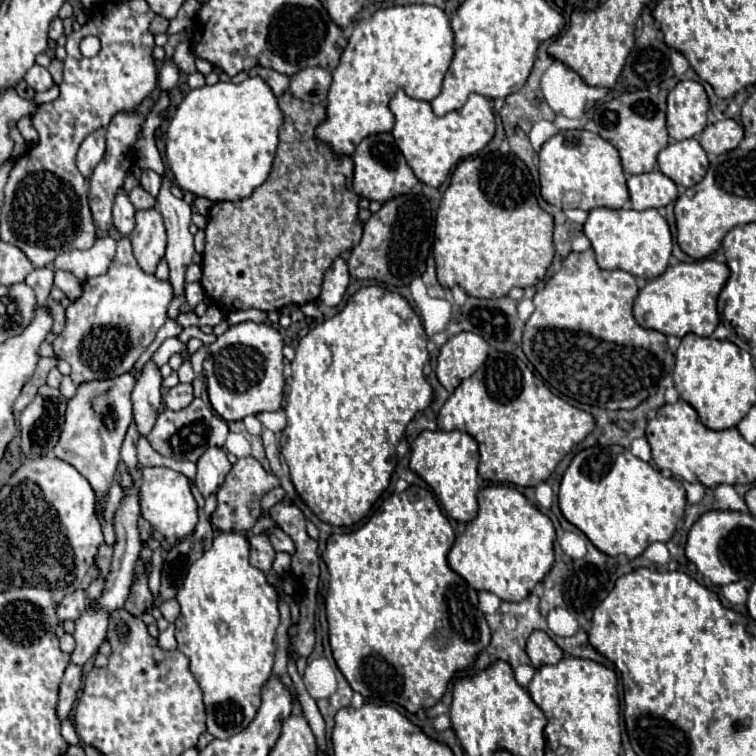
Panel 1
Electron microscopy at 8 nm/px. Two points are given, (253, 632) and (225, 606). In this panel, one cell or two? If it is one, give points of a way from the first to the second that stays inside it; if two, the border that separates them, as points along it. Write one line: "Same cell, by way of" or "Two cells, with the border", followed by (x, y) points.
Same cell, by way of (243, 604), (236, 612)

